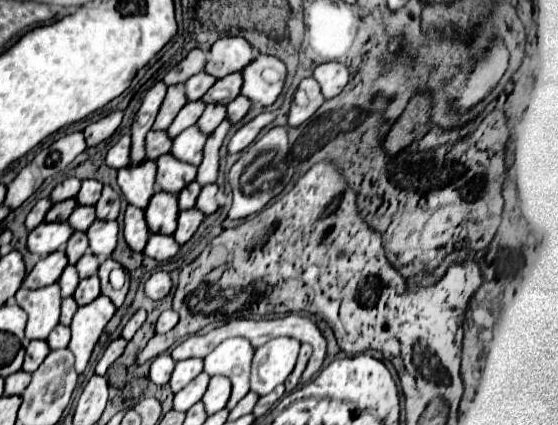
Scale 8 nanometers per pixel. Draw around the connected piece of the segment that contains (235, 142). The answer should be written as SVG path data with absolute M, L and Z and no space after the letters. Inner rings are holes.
M261 112L261 114L257 114L253 120L245 122L245 124L229 138L229 142L227 142L227 152L229 152L229 154L235 154L235 152L245 150L245 148L257 138L259 130L261 130L263 126L267 126L273 118L275 118L275 114L271 114L271 112Z

